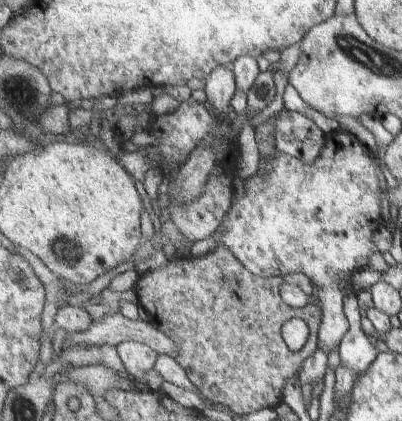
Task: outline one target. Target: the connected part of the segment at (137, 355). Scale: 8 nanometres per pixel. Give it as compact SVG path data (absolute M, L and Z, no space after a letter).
M127 340L117 346L121 359L127 366L127 374L133 380L134 391L153 392L147 382L139 382L151 368L155 368L155 362L159 354L144 343Z

